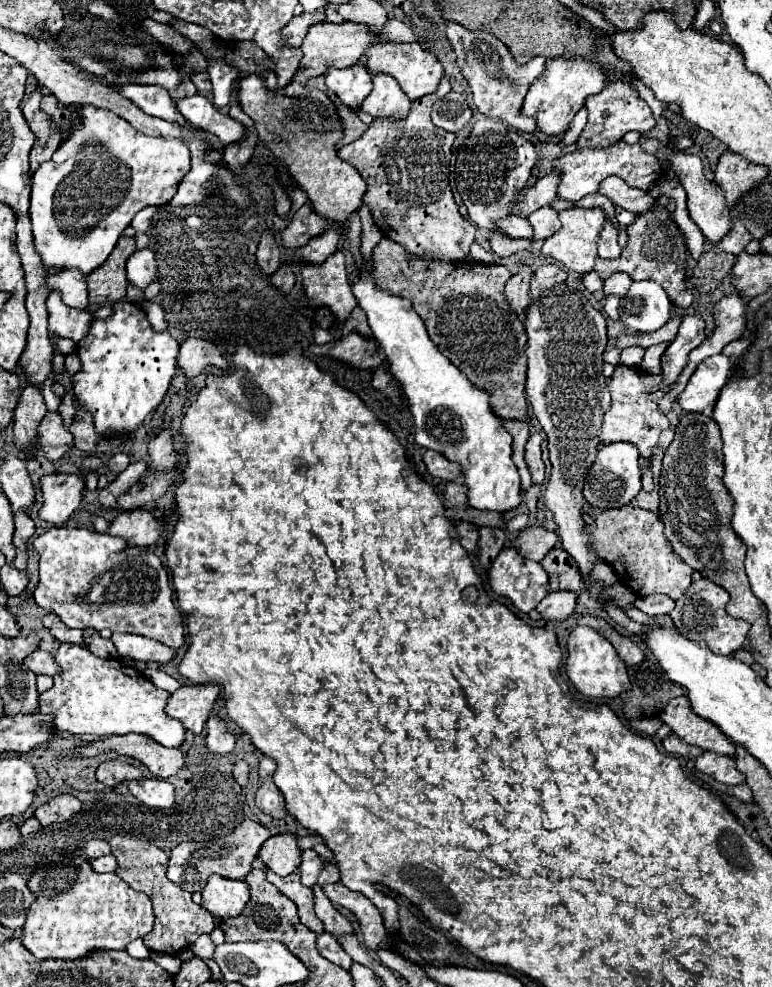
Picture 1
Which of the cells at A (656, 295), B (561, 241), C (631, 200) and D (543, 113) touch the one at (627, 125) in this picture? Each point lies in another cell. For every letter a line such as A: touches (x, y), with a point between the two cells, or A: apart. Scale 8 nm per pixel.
A: apart
B: apart
C: apart
D: touches (596, 92)

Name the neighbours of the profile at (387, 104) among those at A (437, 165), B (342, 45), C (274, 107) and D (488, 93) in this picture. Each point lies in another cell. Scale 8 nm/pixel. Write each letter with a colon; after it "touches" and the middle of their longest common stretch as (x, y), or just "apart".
A: touches (395, 117)
B: apart
C: apart
D: apart

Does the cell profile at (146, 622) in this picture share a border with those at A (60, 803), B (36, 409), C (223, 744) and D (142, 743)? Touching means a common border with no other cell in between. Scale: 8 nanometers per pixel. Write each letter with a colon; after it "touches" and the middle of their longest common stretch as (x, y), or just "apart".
A: apart
B: apart
C: apart
D: apart

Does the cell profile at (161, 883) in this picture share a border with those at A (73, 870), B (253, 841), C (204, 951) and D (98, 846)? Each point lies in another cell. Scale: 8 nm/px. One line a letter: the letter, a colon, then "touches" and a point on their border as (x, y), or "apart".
A: touches (145, 894)
B: touches (171, 881)
C: touches (197, 937)
D: touches (111, 846)

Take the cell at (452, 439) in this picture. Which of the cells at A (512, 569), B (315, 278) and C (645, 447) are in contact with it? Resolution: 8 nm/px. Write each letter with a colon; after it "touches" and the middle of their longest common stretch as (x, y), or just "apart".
A: apart
B: touches (354, 296)
C: apart

